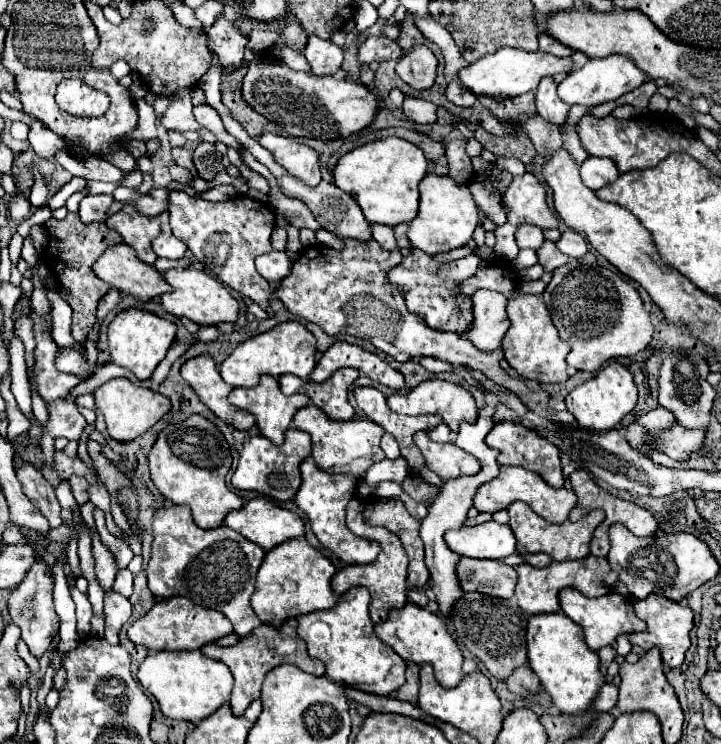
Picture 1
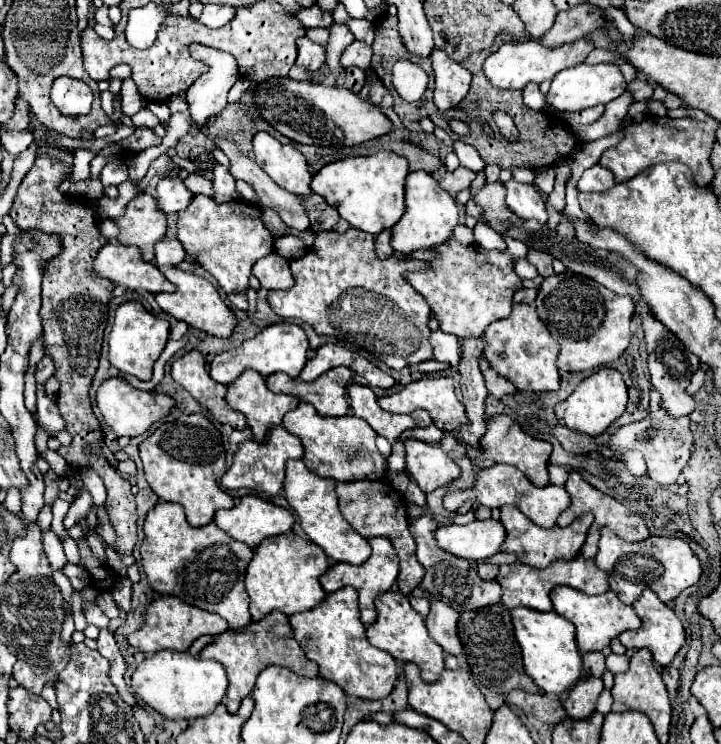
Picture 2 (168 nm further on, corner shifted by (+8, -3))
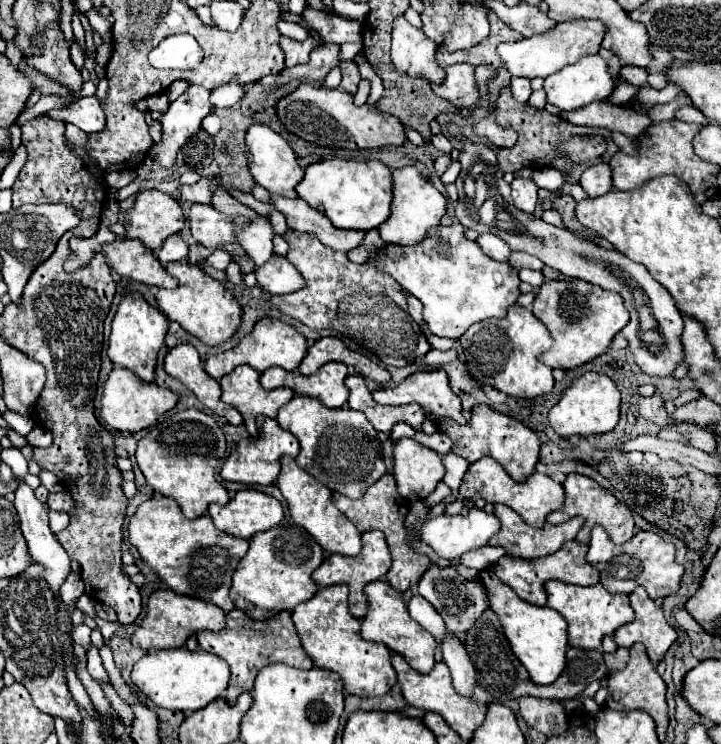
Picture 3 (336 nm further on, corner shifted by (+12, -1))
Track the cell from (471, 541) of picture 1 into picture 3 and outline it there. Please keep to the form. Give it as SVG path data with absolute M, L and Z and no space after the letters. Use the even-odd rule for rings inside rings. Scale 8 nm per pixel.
M470 508L466 516L462 516L462 514L454 514L454 516L452 514L440 514L440 516L428 518L420 528L420 540L424 544L428 544L438 556L452 560L452 558L458 558L472 548L486 546L488 538L494 536L498 530L500 530L500 520L496 520L494 514L486 514L484 510Z

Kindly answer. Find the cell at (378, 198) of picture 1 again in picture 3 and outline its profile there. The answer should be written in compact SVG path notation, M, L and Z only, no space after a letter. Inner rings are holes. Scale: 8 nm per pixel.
M320 160L310 164L304 170L302 182L296 186L298 198L302 198L308 206L312 206L318 212L324 212L324 216L330 218L330 222L336 228L342 230L372 230L378 228L388 216L390 216L390 202L392 202L392 182L390 182L390 168L384 166L378 160L368 160L368 162L358 162L358 160Z

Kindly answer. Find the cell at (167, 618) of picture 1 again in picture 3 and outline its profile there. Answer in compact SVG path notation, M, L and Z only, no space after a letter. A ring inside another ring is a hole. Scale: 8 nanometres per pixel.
M156 590L150 594L148 600L148 612L138 626L138 630L132 634L132 644L142 650L160 650L160 648L180 648L186 644L188 636L198 630L212 630L218 632L226 626L222 608L214 606L212 602L196 600L190 596L180 596L172 590Z

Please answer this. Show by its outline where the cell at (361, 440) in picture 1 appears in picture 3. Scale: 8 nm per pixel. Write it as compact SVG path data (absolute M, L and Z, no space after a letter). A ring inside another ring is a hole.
M296 394L286 406L280 408L276 420L300 442L300 454L296 456L298 466L332 492L358 498L364 496L366 488L370 488L380 476L386 474L382 444L376 440L376 430L358 410L326 408L312 396Z

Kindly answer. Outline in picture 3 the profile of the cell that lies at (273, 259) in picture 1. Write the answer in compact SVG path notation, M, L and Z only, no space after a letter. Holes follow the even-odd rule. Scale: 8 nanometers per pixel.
M272 256L264 266L256 270L258 284L272 296L292 294L304 288L304 278L284 256Z

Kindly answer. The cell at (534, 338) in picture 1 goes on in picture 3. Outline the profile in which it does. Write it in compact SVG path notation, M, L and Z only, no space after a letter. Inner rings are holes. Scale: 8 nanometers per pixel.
M518 304L508 308L506 318L488 318L472 324L460 338L470 376L480 386L492 386L514 398L538 398L554 388L552 368L538 360L538 354L552 346L552 336L530 308Z

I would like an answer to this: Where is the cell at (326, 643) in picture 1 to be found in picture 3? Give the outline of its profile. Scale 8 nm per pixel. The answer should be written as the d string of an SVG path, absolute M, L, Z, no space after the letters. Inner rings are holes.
M326 586L310 600L292 610L302 648L318 668L336 672L348 694L382 696L396 684L396 672L390 664L390 650L380 642L366 642L360 636L360 620L348 612L348 586Z

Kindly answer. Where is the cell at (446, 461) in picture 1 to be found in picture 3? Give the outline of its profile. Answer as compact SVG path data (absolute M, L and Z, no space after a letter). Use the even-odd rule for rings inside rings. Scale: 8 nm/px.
M400 438L394 444L392 462L396 486L406 500L428 498L444 476L442 458L412 438Z

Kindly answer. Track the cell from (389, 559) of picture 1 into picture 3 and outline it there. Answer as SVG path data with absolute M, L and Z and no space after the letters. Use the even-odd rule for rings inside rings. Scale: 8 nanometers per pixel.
M372 530L362 534L362 550L356 556L340 556L340 554L330 554L316 572L312 572L312 580L318 586L332 586L332 584L346 584L350 588L350 612L354 618L362 618L368 612L368 602L364 596L364 586L372 580L382 578L390 568L390 552L386 546L386 538L382 532Z

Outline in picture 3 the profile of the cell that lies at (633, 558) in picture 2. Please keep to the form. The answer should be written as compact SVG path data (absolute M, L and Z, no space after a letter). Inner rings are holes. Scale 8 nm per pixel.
M594 526L586 560L600 572L600 584L608 592L630 594L636 586L644 586L652 600L662 600L680 588L680 580L684 574L684 568L680 564L676 564L674 554L676 554L674 544L662 540L654 532L640 530L628 542L616 546L610 540L610 536L604 532L604 528Z

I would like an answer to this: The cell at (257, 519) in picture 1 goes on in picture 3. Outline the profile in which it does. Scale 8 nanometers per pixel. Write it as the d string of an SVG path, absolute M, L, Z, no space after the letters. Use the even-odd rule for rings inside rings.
M244 488L236 492L236 496L226 506L212 504L208 514L212 516L218 530L248 540L252 534L280 524L284 518L284 508L274 496L254 488Z

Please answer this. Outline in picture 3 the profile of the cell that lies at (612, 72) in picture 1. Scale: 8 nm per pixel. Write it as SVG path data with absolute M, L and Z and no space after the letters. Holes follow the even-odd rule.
M598 54L584 56L576 64L564 66L562 70L550 74L544 80L544 90L548 94L548 102L558 106L560 110L578 110L590 102L604 100L612 94L612 88L614 88L614 82L612 82L612 76L608 74L608 66Z

